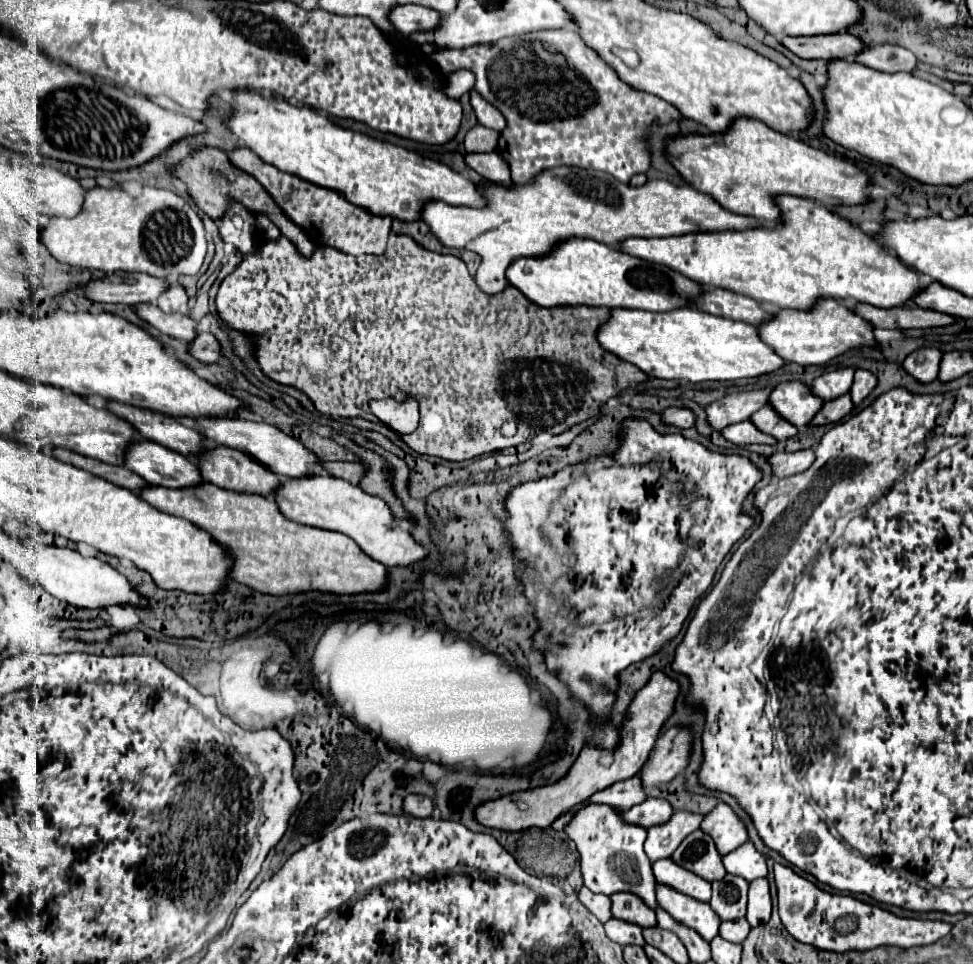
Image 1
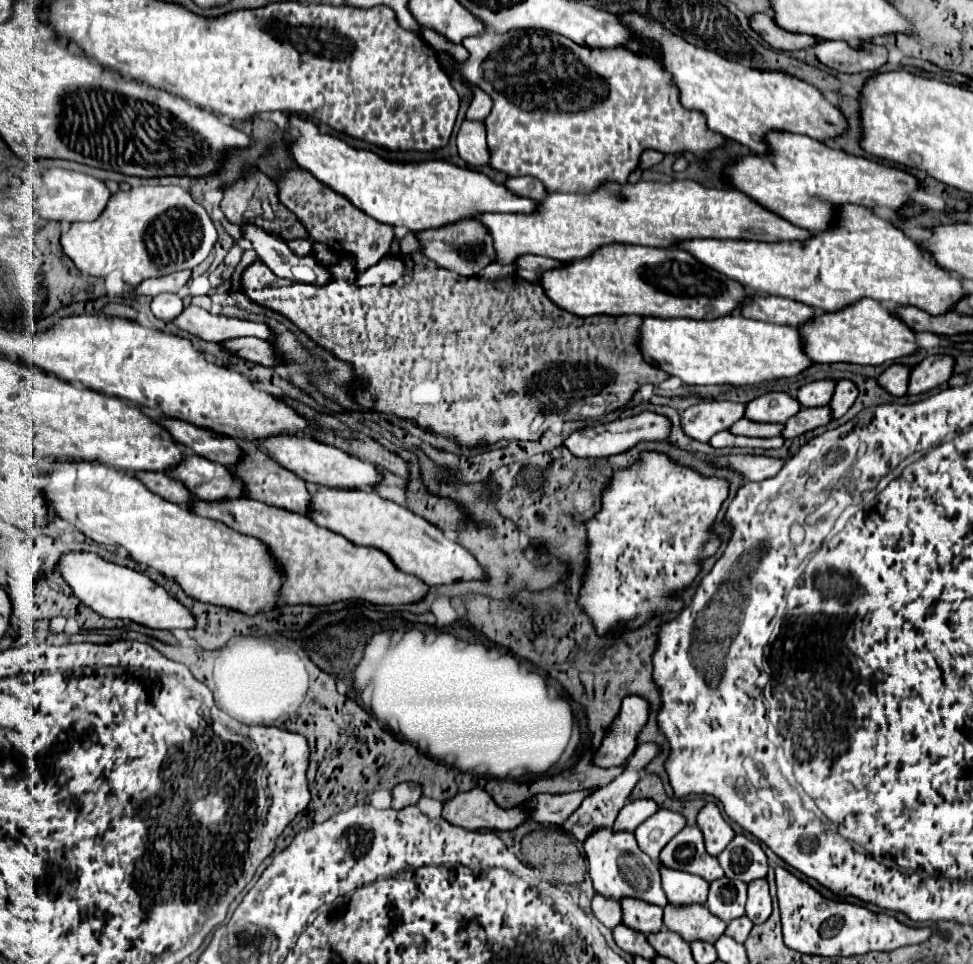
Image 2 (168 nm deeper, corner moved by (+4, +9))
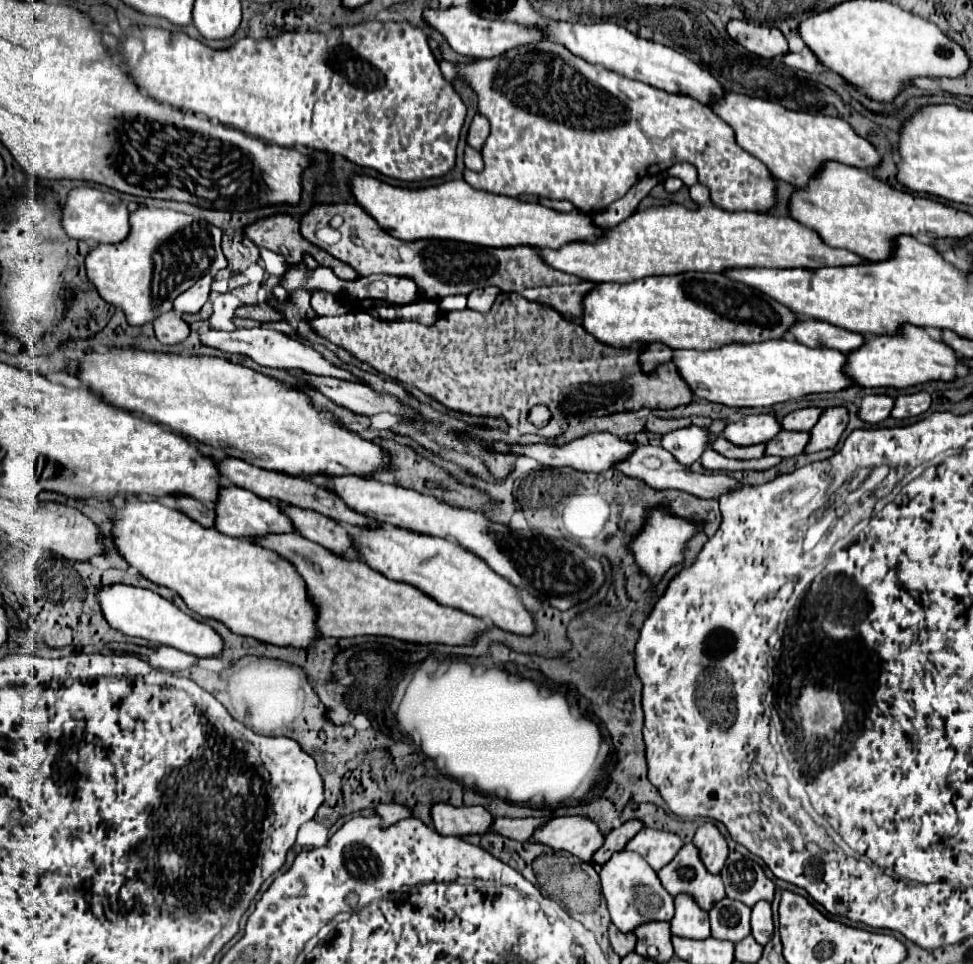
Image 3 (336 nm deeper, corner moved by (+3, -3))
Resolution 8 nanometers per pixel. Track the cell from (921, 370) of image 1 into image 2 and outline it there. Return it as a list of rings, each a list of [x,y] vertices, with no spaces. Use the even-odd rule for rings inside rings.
[[[892,363],[880,377],[878,383],[888,389],[892,395],[904,395],[908,391],[908,383],[910,383],[910,373],[912,367],[902,365],[902,363]]]

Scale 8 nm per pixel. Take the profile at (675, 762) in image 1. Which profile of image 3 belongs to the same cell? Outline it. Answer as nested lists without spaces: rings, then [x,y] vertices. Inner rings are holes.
[[[581,815],[575,817],[555,817],[535,829],[529,839],[531,843],[541,843],[553,851],[569,851],[571,855],[589,863],[593,851],[603,843],[599,827]]]

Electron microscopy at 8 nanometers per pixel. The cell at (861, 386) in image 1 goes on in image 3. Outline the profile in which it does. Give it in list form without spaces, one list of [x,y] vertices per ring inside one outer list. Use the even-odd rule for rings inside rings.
[[[831,407],[825,409],[817,421],[817,425],[809,431],[809,443],[805,447],[803,453],[815,453],[815,451],[823,451],[823,449],[833,449],[839,439],[841,433],[845,431],[849,421],[847,409],[843,407]]]

